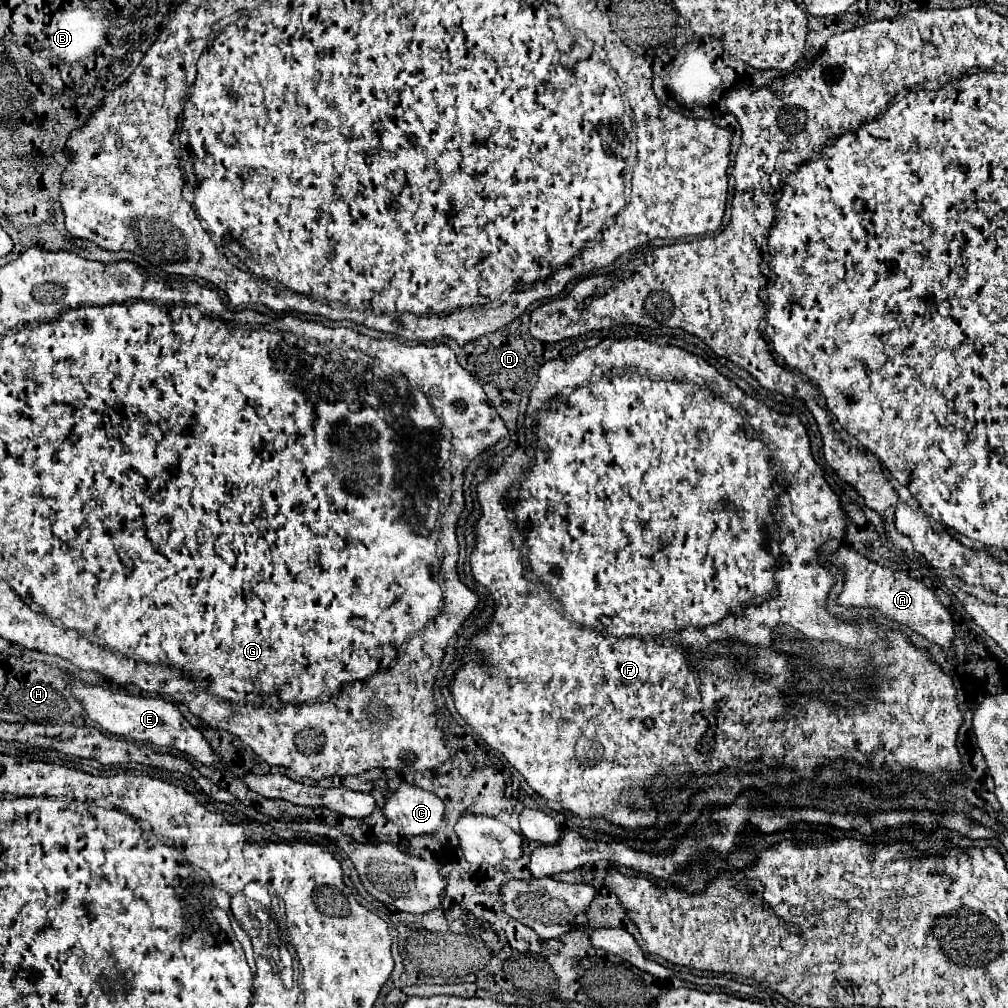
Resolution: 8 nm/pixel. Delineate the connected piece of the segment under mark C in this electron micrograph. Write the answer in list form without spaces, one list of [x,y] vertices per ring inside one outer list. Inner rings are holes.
[[[400,784],[400,788],[386,800],[384,814],[406,836],[434,834],[444,822],[444,802],[414,784]]]

